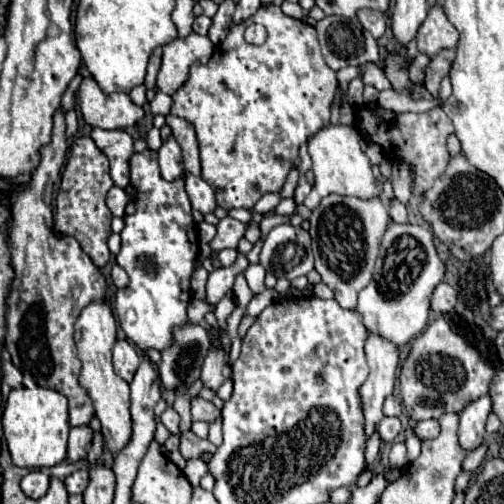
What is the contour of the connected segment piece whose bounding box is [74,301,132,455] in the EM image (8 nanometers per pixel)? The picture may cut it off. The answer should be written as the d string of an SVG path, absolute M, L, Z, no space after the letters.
M90 303L76 321L76 347L78 357L82 361L82 373L80 373L80 385L88 391L96 417L102 423L102 435L104 443L110 449L112 455L122 451L126 443L130 443L130 431L132 431L132 419L130 419L130 387L124 379L120 379L114 373L112 367L112 347L116 343L116 321L112 315L112 309L108 303Z

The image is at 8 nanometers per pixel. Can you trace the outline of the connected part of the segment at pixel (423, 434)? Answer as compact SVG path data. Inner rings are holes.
M428 419L428 421L418 421L414 433L420 437L420 439L434 439L438 433L440 433L440 425L436 419Z

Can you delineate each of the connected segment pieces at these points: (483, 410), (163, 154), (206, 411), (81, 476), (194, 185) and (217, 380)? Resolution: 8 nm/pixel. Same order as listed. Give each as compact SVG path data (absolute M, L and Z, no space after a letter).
M484 395L476 401L472 401L462 413L460 413L460 425L458 425L458 439L460 447L466 451L474 451L484 443L484 425L486 417L492 411L492 399L490 395Z
M172 135L158 149L158 163L160 163L160 173L166 181L174 181L184 175L182 151L178 147L178 141Z
M194 397L192 399L192 419L194 421L206 421L206 423L212 423L216 417L218 417L218 409L210 403L210 401L206 401L206 399L202 399L202 397Z
M86 469L74 471L72 475L68 475L68 477L64 479L64 485L66 485L66 491L68 491L70 495L74 495L74 493L84 493L84 489L86 489L86 485L88 485L88 471L86 471Z
M186 175L186 193L190 197L190 203L200 213L212 213L216 209L216 197L214 189L202 179L194 175Z
M222 343L210 345L210 351L204 359L202 373L200 373L200 379L204 381L206 387L216 391L232 375L232 367L228 365L228 355L230 355L230 351L224 349Z

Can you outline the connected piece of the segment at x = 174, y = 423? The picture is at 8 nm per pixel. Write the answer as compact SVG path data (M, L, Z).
M168 407L168 409L160 415L160 419L162 419L162 423L166 425L166 429L168 429L170 433L180 433L180 431L178 431L178 421L180 421L180 415L178 415L172 407Z

